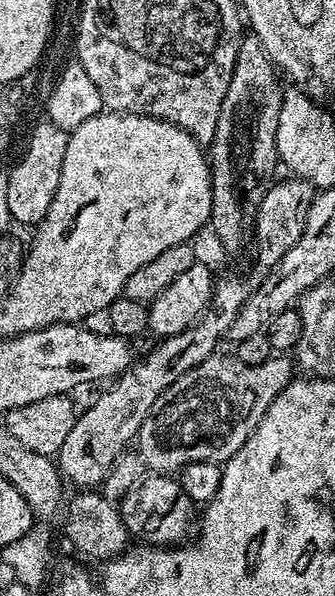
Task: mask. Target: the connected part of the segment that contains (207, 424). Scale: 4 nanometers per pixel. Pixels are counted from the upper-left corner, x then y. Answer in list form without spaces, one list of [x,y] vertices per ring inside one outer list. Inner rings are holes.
[[[216,352],[205,359],[197,368],[185,372],[181,380],[174,382],[161,396],[157,404],[145,416],[139,429],[137,451],[150,469],[159,476],[171,476],[194,462],[227,462],[249,440],[257,424],[265,416],[269,404],[293,380],[293,362],[287,356],[272,356],[263,364],[245,364],[237,357]]]

